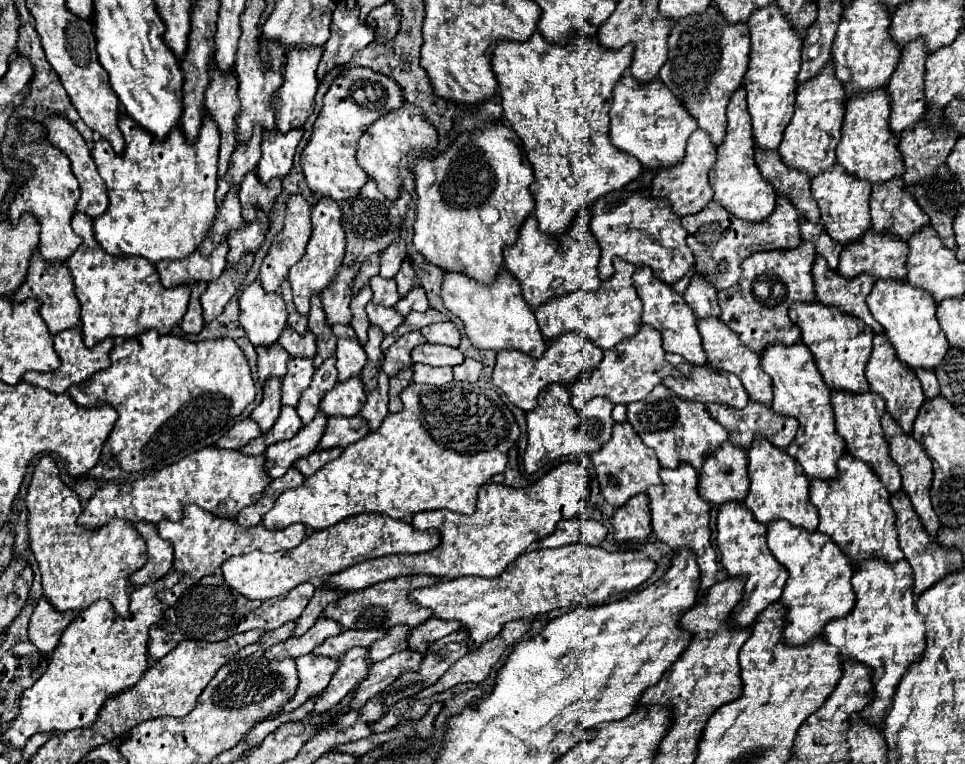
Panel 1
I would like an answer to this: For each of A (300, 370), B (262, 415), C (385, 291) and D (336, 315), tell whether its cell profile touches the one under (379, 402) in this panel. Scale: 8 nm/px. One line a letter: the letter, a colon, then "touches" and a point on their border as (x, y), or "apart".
A: apart
B: apart
C: apart
D: apart

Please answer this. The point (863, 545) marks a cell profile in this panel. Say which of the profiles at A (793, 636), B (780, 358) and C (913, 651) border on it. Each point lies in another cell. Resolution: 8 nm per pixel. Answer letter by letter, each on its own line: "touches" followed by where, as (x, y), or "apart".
A: touches (837, 546)
B: touches (837, 471)
C: touches (879, 558)

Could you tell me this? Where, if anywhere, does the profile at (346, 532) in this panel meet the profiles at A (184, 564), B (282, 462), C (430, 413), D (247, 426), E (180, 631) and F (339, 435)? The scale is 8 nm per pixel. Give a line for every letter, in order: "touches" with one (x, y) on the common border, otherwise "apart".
A: touches (261, 551)
B: apart
C: touches (356, 515)
D: apart
E: touches (235, 590)
F: apart

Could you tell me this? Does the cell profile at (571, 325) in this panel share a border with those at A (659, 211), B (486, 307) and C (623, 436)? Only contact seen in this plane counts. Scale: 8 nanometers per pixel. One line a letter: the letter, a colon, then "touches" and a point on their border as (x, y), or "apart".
A: touches (614, 267)
B: touches (539, 326)
C: apart

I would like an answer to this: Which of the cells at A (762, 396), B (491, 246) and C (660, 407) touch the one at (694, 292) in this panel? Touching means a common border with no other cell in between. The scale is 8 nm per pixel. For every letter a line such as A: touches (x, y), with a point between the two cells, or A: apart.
A: touches (708, 317)
B: apart
C: apart

